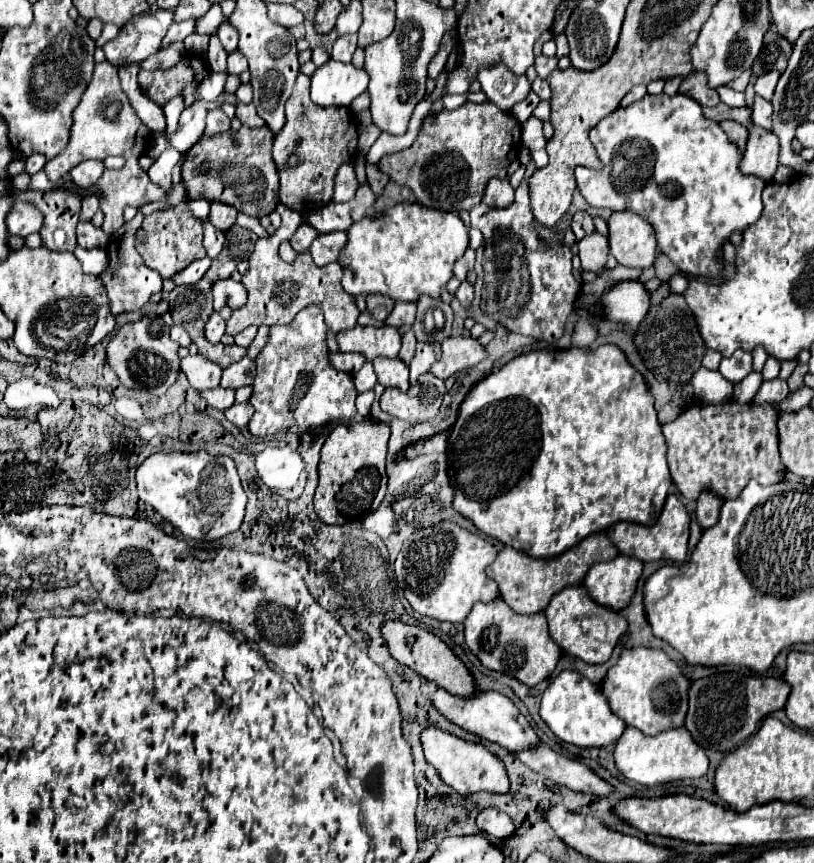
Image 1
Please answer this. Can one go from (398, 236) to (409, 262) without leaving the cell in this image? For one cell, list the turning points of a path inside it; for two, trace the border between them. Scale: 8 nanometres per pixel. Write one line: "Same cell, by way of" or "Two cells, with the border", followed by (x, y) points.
Same cell, by way of (400, 267)

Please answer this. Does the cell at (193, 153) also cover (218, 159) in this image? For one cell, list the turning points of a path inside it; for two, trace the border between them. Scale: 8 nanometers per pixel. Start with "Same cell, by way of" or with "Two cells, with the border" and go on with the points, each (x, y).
Same cell, by way of (194, 152)

